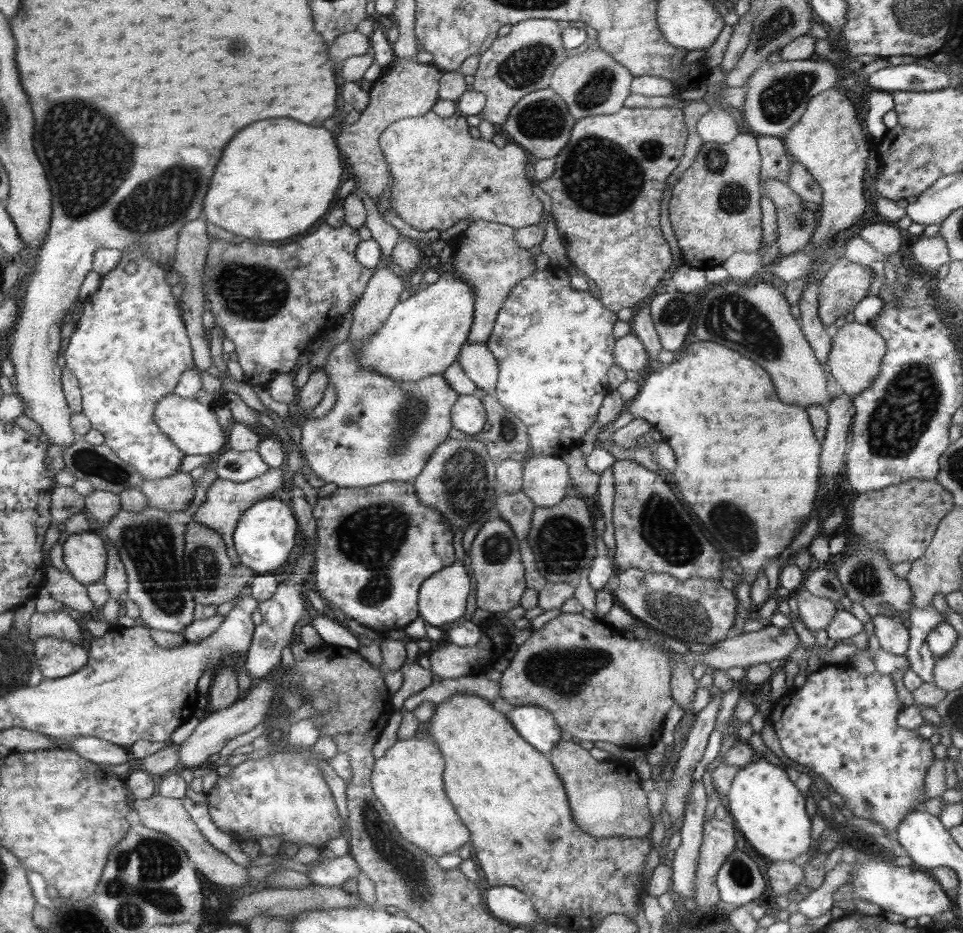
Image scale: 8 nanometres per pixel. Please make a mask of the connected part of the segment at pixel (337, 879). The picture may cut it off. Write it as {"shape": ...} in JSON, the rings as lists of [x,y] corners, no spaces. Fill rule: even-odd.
{"shape":[[[348,854],[338,858],[319,856],[307,866],[310,866],[307,874],[310,881],[323,888],[343,888],[348,880],[356,879],[359,868],[354,858]]]}

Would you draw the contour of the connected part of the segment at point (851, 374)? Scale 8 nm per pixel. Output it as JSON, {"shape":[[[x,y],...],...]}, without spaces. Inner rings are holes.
{"shape":[[[851,318],[843,328],[831,332],[832,347],[826,364],[828,373],[842,386],[844,394],[854,398],[870,388],[870,384],[877,378],[882,358],[886,354],[886,342],[871,324],[859,324]]]}

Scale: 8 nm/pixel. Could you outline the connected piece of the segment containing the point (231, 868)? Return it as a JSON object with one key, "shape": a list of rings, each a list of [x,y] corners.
{"shape":[[[158,794],[146,799],[132,798],[130,808],[137,813],[139,822],[144,824],[146,828],[166,834],[180,846],[183,846],[187,856],[195,862],[195,870],[208,877],[210,882],[226,888],[238,889],[252,880],[248,877],[246,867],[234,864],[228,856],[218,852],[210,842],[206,842],[202,832],[190,819],[188,812],[185,812],[181,799],[168,798]]]}

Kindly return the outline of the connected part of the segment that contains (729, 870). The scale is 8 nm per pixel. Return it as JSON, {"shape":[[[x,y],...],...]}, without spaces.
{"shape":[[[736,850],[726,857],[716,876],[719,897],[736,907],[749,906],[749,902],[757,902],[765,890],[765,882],[756,862]]]}

